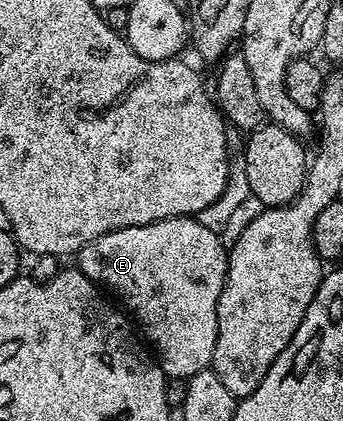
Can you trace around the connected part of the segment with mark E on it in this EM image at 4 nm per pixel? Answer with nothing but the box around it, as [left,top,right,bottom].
[75,217,229,381]

